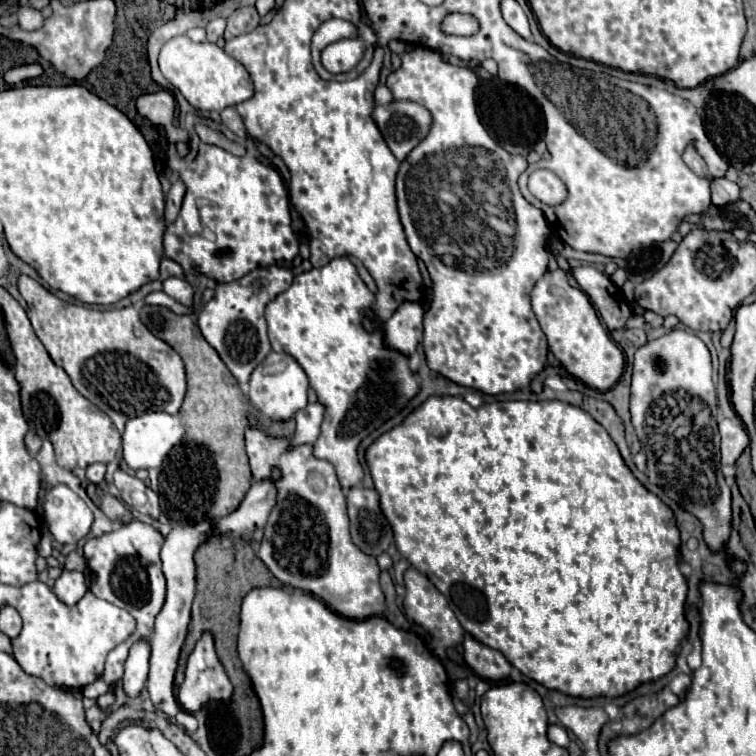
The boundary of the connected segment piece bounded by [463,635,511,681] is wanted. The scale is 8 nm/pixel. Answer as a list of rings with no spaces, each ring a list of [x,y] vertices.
[[[465,635],[463,647],[465,647],[467,665],[483,679],[503,681],[509,677],[509,671],[511,671],[509,661],[499,651],[485,647],[483,643],[475,641],[471,635]]]

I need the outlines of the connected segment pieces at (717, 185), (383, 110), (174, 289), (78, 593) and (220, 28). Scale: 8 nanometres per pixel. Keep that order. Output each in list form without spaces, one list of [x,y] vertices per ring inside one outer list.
[[[721,177],[721,179],[715,179],[713,185],[711,185],[711,199],[715,205],[727,205],[727,203],[733,203],[739,199],[739,185]]]
[[[393,101],[389,107],[375,107],[373,121],[377,123],[395,159],[403,161],[409,151],[417,147],[429,133],[431,113],[419,103]]]
[[[169,277],[163,281],[163,291],[181,305],[193,305],[193,287],[179,277]]]
[[[63,569],[61,577],[55,581],[53,591],[55,591],[55,595],[59,597],[61,603],[65,603],[65,605],[75,605],[75,603],[87,593],[87,585],[85,585],[83,573]]]
[[[213,19],[207,23],[207,39],[211,43],[215,43],[223,35],[223,31],[225,31],[225,19]]]

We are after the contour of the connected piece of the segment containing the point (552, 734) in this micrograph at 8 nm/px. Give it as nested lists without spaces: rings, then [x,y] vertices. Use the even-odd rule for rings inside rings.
[[[549,725],[549,739],[553,743],[557,743],[559,747],[567,749],[567,735],[565,735],[565,729],[561,725]]]

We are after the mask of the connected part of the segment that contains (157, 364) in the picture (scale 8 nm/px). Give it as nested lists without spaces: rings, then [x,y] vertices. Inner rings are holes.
[[[27,275],[19,277],[19,293],[27,301],[31,325],[53,363],[65,369],[73,387],[105,411],[119,431],[127,419],[149,411],[177,415],[185,397],[183,361],[141,323],[135,307],[101,311],[67,303]]]

